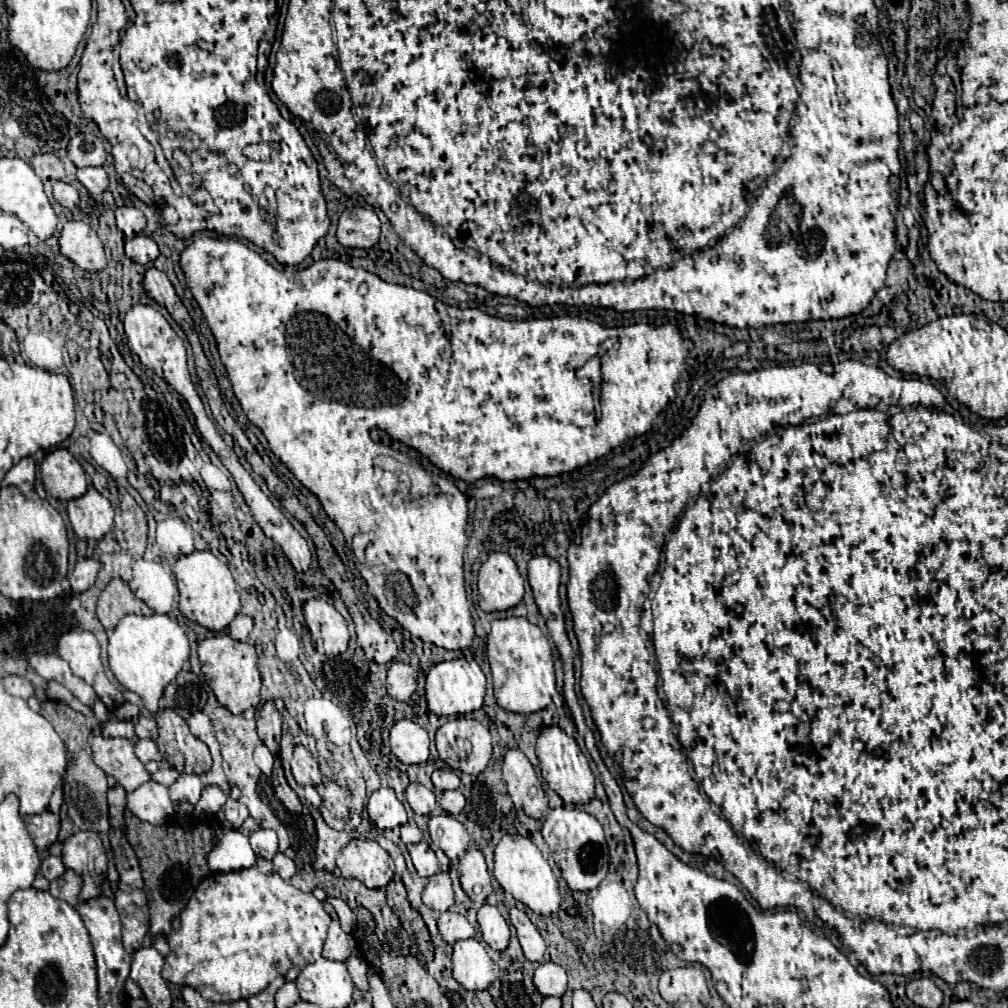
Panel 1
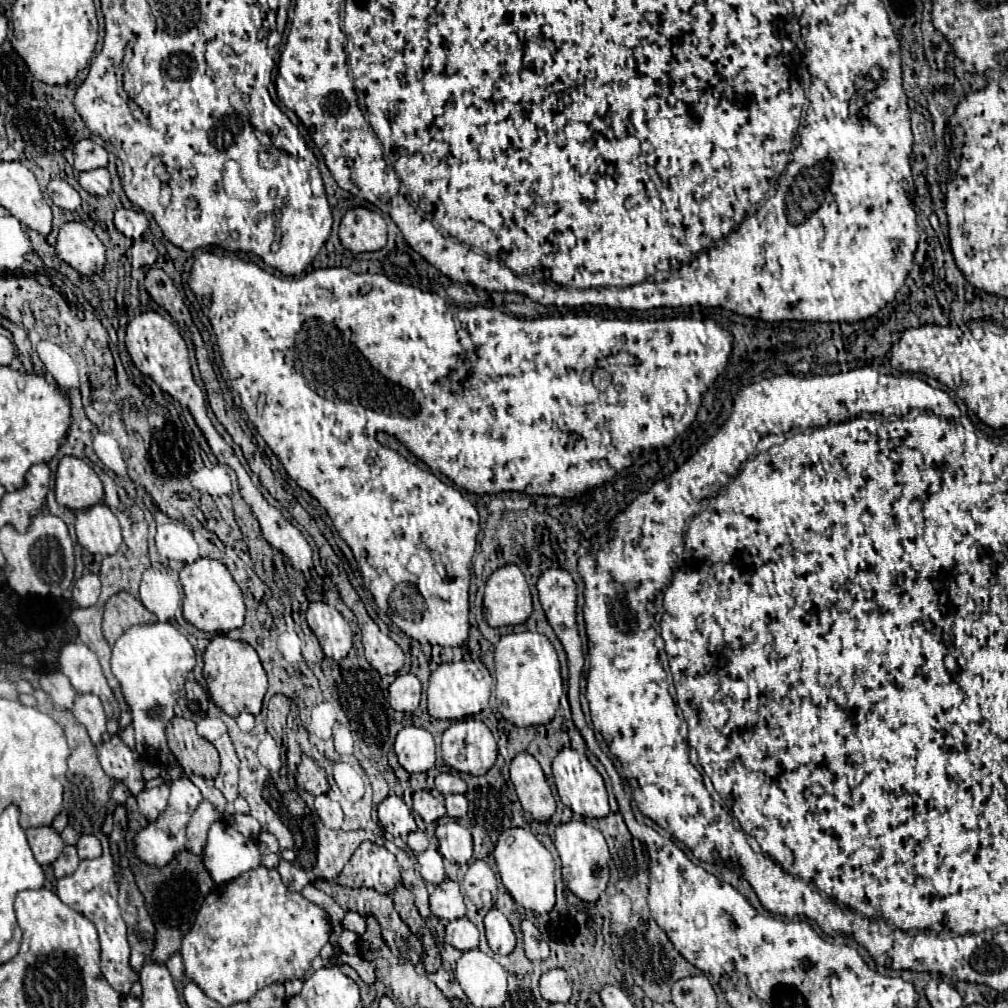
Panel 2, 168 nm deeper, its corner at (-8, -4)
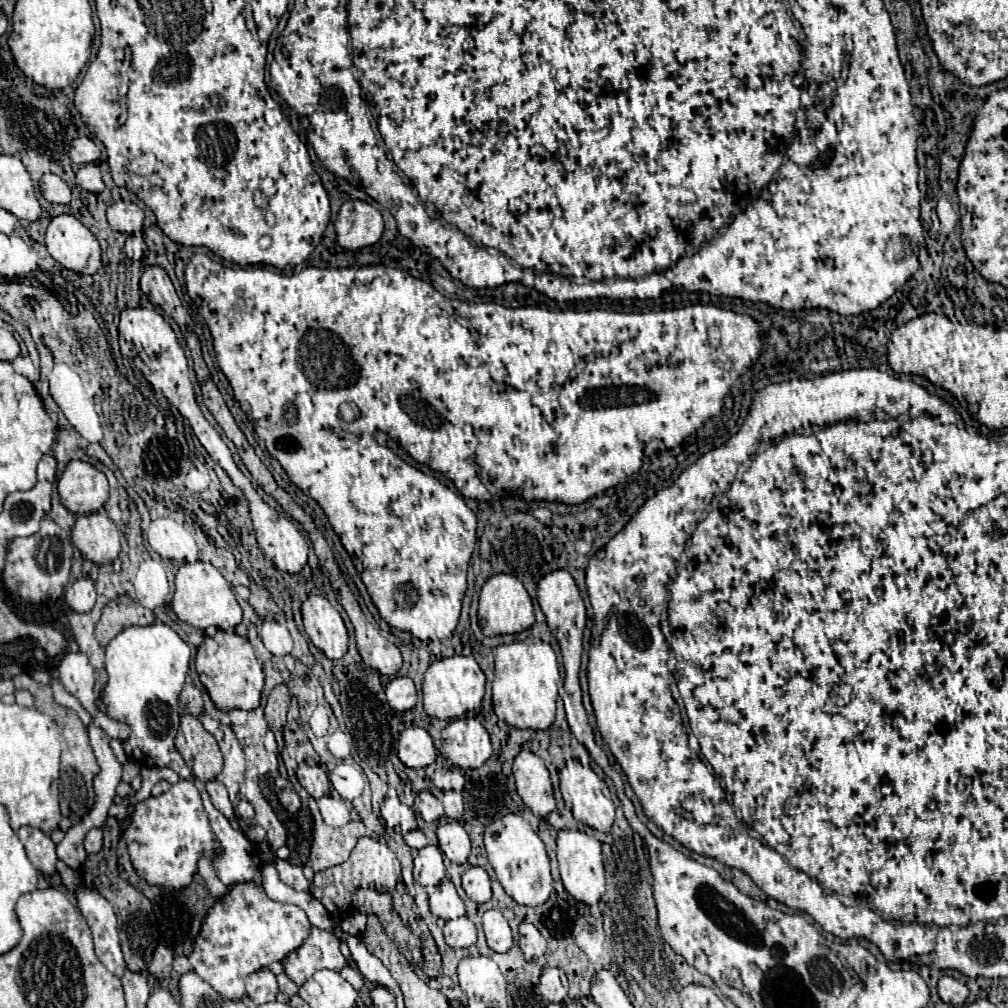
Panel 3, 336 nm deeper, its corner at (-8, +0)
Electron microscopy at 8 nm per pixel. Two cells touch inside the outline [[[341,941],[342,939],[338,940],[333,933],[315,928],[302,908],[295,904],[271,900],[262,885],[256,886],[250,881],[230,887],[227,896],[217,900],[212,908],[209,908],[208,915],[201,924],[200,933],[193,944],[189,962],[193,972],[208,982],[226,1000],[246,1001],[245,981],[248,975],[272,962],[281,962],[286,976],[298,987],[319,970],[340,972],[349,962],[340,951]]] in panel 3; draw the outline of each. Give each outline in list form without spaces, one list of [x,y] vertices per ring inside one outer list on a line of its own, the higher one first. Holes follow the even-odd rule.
[[[252,881],[237,884],[229,888],[227,896],[209,908],[189,962],[193,972],[226,1000],[246,1001],[248,975],[269,963],[281,962],[307,939],[311,926],[302,908],[271,900],[262,885],[256,886]]]
[[[314,925],[311,926],[311,931],[307,939],[304,940],[300,947],[292,950],[286,958],[282,959],[281,963],[284,968],[284,973],[299,987],[319,970],[328,969],[340,972],[349,962],[340,951],[341,941],[342,939],[338,940],[334,937],[333,933],[315,928]]]

